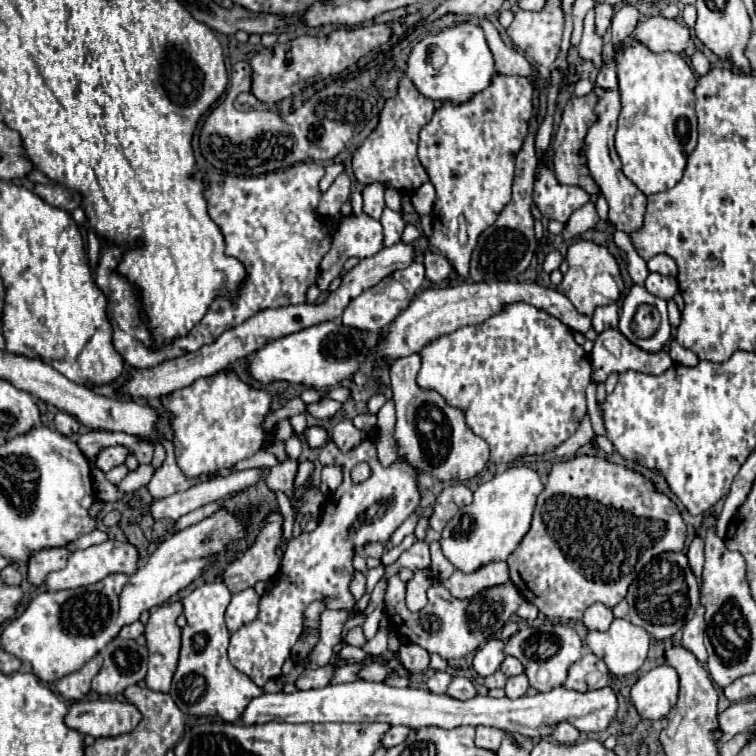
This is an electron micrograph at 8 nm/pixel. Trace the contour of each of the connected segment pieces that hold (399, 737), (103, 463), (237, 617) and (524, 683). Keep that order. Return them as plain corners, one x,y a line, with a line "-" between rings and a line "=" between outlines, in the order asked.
391,727
391,729
383,735
383,747
385,747
385,749
391,749
391,747
399,745
401,741
405,741
405,737
407,737
409,731
411,731
411,729
407,729
407,727
=
117,445
117,447
107,447
107,449
103,449
103,451
97,455
97,467
99,467
101,471
109,471
109,469
113,469
113,467
117,467
117,465
123,465
125,459
127,459
127,455
129,455
127,447
121,447
121,445
=
245,589
237,595
233,595
227,613
225,613
225,623
229,633
235,633
241,625
253,621
257,617
257,607
259,607
259,595
255,589
=
517,675
517,677
509,677
507,679
505,691
507,691
509,699
517,699
517,697
527,695
527,689
529,689
529,681
527,681
525,675

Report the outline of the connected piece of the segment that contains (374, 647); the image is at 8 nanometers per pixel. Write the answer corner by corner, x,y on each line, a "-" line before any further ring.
383,617
377,635
363,645
363,651
365,653
369,653
369,655
385,655
387,653
387,633
385,633
385,627
387,625
389,625
389,619

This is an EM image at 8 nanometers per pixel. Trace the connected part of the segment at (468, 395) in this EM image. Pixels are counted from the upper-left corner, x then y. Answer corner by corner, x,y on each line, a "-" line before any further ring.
511,303
511,305
503,305
503,309
499,313
495,313
493,317
489,317
487,321
479,323
479,325
469,325
469,327
461,327
451,335
439,337
435,341
431,341
429,345
425,345
421,349
421,369
417,373
417,385
425,391
437,391
441,397
445,397
445,401
451,407
457,407
463,411
465,415
465,423
467,427
481,439
487,441
489,449
491,449
491,461
493,463
513,463
517,457
521,455
543,455
547,451
551,451
553,447
565,443
579,427
581,419
587,415
587,401
585,401
585,389
591,381
591,365
589,359
585,355
585,351
581,349
581,345
575,343
573,335
569,333
569,329
555,317
551,317
549,313
527,305
527,303

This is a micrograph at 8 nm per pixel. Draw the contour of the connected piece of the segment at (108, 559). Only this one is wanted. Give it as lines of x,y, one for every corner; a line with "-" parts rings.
109,539
101,545
93,545
89,549
83,551
73,551
67,557
67,565
59,571
51,571
45,579
45,585
49,591
63,591
63,589
77,589
77,587
87,587
93,585
101,579
105,579
111,573
125,573
131,575
137,569
137,561
139,561
139,553
133,545
129,543
121,543
117,539

